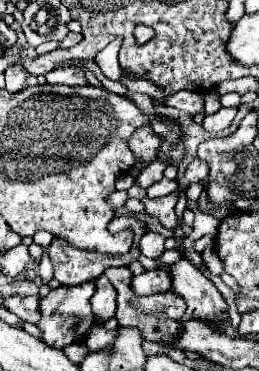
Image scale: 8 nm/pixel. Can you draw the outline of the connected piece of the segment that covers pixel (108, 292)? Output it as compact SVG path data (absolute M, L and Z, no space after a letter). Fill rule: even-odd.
M104 274L96 280L96 294L90 298L90 304L92 304L94 314L102 322L110 320L114 316L114 312L116 312L116 290L114 290L114 286L108 282L108 278Z

